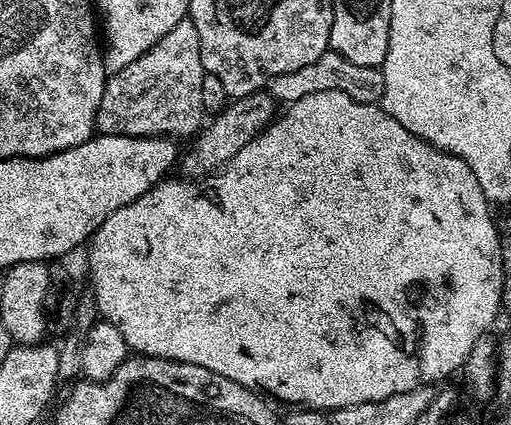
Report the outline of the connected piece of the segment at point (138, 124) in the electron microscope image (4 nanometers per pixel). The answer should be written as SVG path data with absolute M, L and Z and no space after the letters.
M190 17L182 18L177 28L161 36L149 52L108 77L95 125L104 134L124 134L130 138L190 139L198 135L205 122L201 104L204 73L197 28L193 28Z

